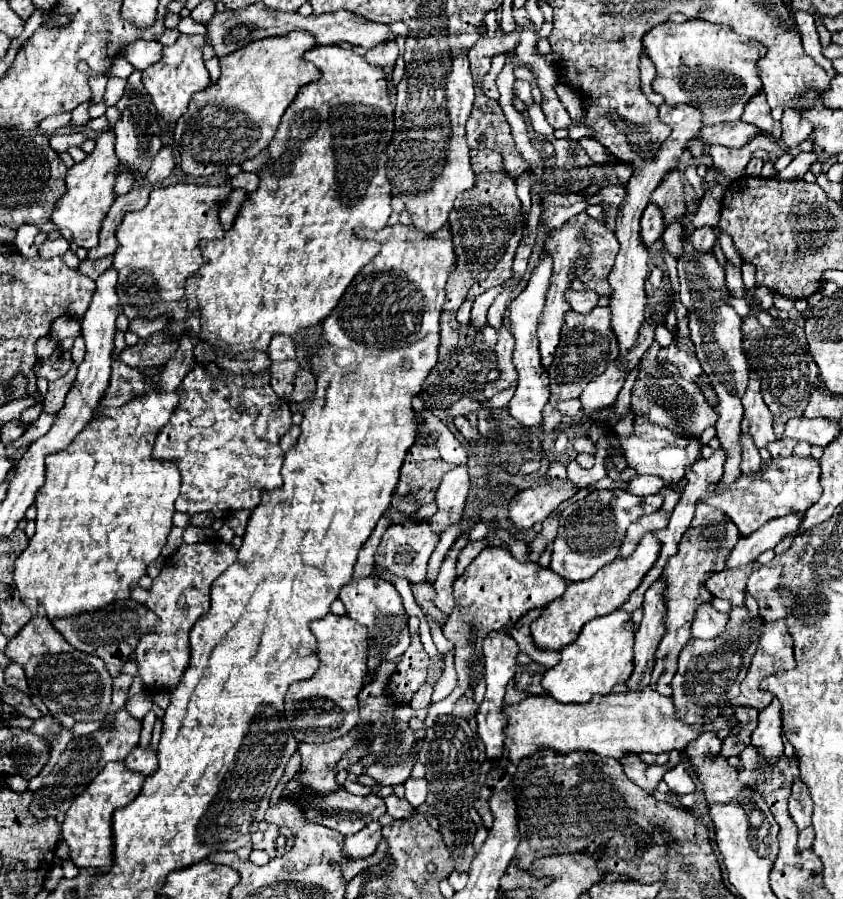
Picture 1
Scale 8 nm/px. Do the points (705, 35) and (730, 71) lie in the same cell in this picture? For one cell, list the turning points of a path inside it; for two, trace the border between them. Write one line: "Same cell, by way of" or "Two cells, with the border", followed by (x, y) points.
Same cell, by way of (710, 57)

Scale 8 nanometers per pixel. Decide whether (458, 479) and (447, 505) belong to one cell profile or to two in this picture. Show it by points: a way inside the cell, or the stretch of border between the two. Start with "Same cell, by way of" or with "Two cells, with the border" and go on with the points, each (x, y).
Same cell, by way of (450, 492)

